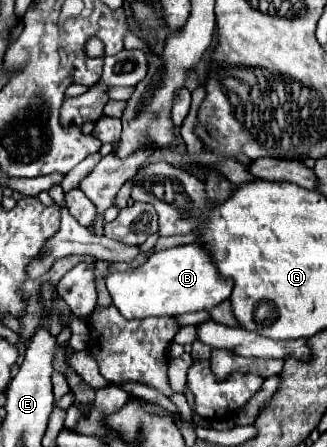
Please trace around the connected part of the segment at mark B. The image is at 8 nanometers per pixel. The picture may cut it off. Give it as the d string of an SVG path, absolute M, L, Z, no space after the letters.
M197 243L183 245L183 247L171 247L167 251L157 251L145 259L139 267L129 267L127 271L109 273L105 277L107 289L111 293L113 305L119 309L119 313L125 319L143 319L151 315L179 315L179 313L195 313L205 311L221 301L229 299L233 283L225 281L213 263L209 261L209 255L205 255L205 249Z

